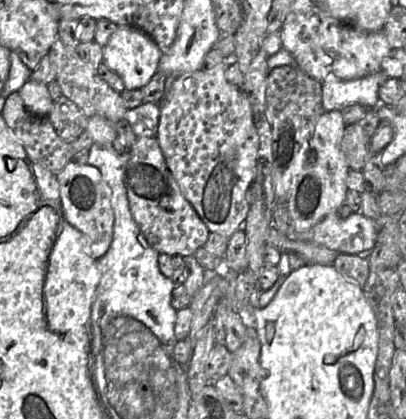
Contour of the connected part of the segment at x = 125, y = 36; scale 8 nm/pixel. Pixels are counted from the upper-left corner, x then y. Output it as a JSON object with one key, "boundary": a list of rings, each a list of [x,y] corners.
{"boundary":[[[118,26],[103,47],[103,62],[123,80],[125,89],[145,86],[158,70],[161,51],[141,30]]]}

